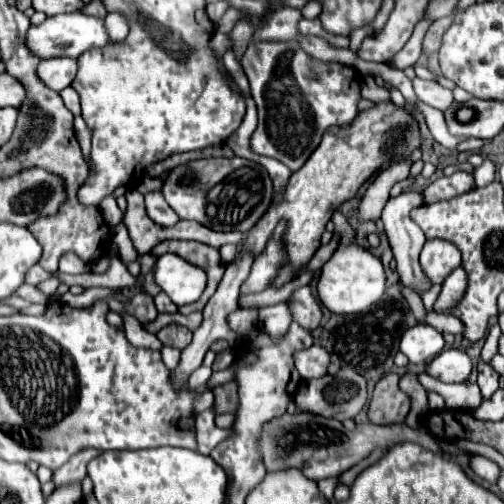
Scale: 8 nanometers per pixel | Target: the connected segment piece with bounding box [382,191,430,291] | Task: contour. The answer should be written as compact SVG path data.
M406 191L406 193L400 193L398 197L390 197L388 203L384 205L384 211L382 211L382 223L386 227L386 235L388 235L388 241L390 241L390 247L394 251L394 257L398 261L398 275L400 275L400 281L404 287L410 287L414 291L426 291L430 289L430 283L426 281L426 277L422 275L422 267L418 263L418 255L420 255L420 249L422 245L426 243L426 237L424 233L420 231L420 227L416 227L416 223L410 219L410 211L414 207L420 207L422 205L422 197L420 193L416 191Z

